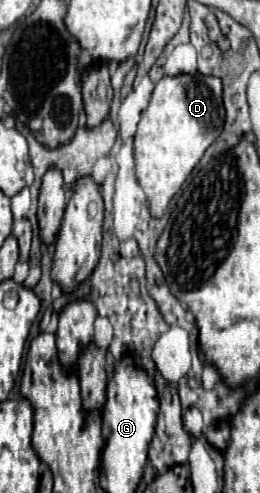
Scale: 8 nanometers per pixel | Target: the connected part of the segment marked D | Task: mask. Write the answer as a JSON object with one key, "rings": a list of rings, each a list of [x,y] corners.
{"rings":[[[178,75],[162,77],[150,97],[150,105],[142,113],[134,135],[134,161],[136,177],[142,185],[152,217],[162,217],[174,193],[182,187],[192,173],[204,151],[222,133],[224,105],[222,81],[218,77]]]}

